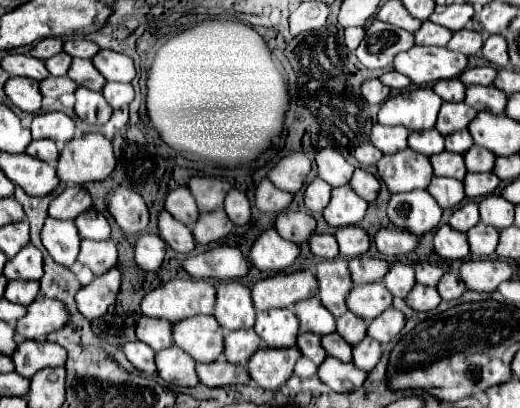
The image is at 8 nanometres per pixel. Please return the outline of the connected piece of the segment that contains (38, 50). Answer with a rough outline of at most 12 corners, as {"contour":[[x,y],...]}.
{"contour":[[44,38],[30,50],[38,60],[62,52],[60,38]]}

